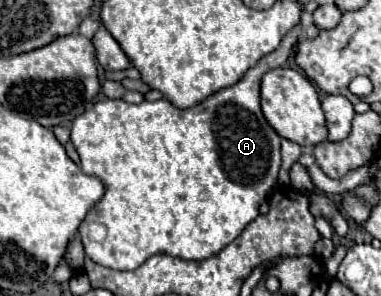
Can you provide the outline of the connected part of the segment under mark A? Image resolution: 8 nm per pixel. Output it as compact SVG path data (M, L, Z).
M296 26L292 30L292 34L288 34L288 38L284 38L284 42L280 44L280 48L276 52L264 56L254 68L250 68L246 72L246 76L238 84L208 96L204 102L200 102L200 104L196 104L192 108L180 110L180 108L172 106L166 98L156 100L156 102L144 100L140 104L130 104L130 102L124 102L124 100L102 100L102 102L96 102L92 110L86 110L84 114L80 114L74 120L70 140L72 140L74 148L76 148L76 152L80 154L80 160L82 160L80 168L82 168L84 174L100 178L104 182L104 186L106 186L106 194L92 206L92 210L88 212L86 220L80 226L80 236L82 242L84 242L84 250L86 250L86 256L90 260L94 260L96 264L102 264L106 268L112 268L112 270L136 270L140 264L144 264L154 254L170 254L170 256L178 256L178 258L184 258L184 260L206 260L206 258L218 254L224 246L228 246L258 216L260 204L276 188L278 170L280 170L280 136L270 128L270 124L262 116L262 110L260 110L260 80L262 80L264 72L268 72L272 68L278 68L280 64L286 62L288 52L294 46L298 34L300 34L300 26Z

